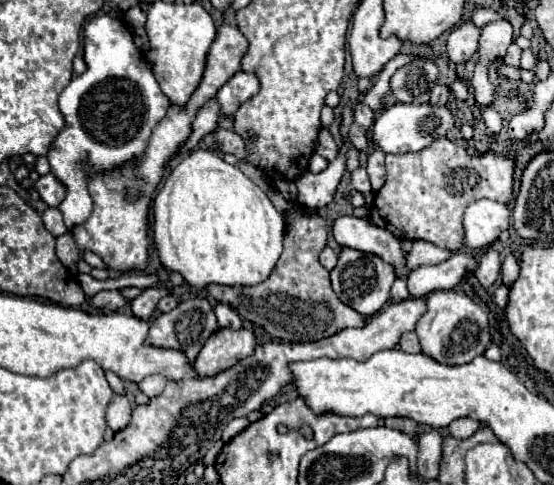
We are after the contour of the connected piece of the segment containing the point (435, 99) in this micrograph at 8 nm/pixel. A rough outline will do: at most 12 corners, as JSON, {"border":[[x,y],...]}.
{"border":[[434,85],[432,105],[444,105],[450,97],[448,85]]}

